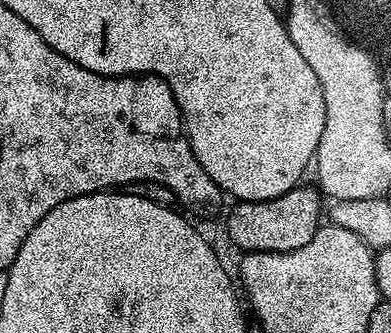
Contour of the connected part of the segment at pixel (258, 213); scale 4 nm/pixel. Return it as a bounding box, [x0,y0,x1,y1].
[228,187,322,253]

